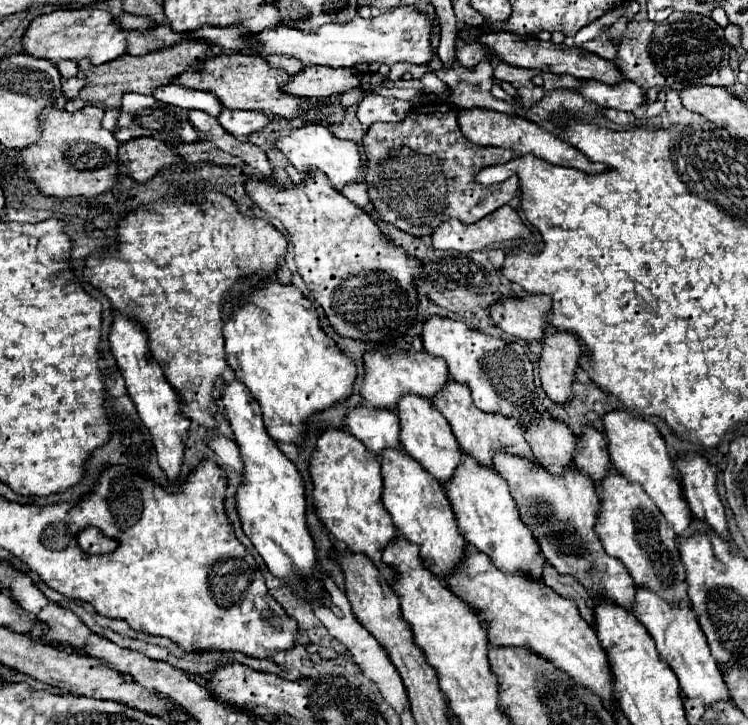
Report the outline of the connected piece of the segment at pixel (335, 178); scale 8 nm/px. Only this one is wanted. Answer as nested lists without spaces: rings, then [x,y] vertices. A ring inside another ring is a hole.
[[[306,123],[300,129],[294,129],[290,135],[280,137],[276,147],[288,157],[288,161],[306,177],[312,169],[322,171],[336,189],[356,181],[358,177],[358,147],[354,141],[342,141],[334,133],[330,133],[320,123]]]

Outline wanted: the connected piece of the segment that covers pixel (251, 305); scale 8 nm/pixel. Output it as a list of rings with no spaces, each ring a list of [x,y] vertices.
[[[268,283],[264,289],[260,291],[252,291],[248,295],[242,297],[242,301],[238,305],[230,305],[226,303],[224,307],[224,339],[226,339],[226,361],[228,365],[234,369],[236,373],[236,379],[240,383],[244,383],[250,393],[254,395],[254,399],[260,403],[262,407],[262,417],[264,417],[264,425],[266,425],[266,431],[268,435],[274,439],[274,441],[280,441],[280,443],[294,443],[294,445],[300,445],[306,437],[306,421],[314,415],[314,413],[320,413],[340,401],[346,401],[350,395],[352,395],[352,387],[354,387],[354,381],[356,381],[356,363],[344,355],[338,345],[322,331],[320,323],[318,323],[318,315],[316,315],[316,309],[310,307],[312,303],[300,293],[300,289],[296,289],[294,285],[280,285],[280,283]]]

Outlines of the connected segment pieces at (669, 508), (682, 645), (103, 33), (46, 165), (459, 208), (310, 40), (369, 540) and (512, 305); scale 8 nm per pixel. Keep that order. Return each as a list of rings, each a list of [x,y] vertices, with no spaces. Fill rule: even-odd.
[[[612,411],[604,417],[604,429],[608,437],[608,451],[612,451],[612,465],[616,467],[616,471],[624,475],[630,483],[642,485],[642,489],[648,493],[648,497],[656,503],[656,507],[662,511],[666,521],[672,525],[674,533],[682,535],[692,521],[692,513],[686,503],[686,497],[682,495],[682,487],[678,479],[680,473],[674,469],[666,443],[660,431],[656,429],[656,425],[632,417],[624,411]]]
[[[638,587],[636,617],[652,635],[660,655],[668,661],[672,671],[678,675],[680,689],[686,699],[700,699],[706,707],[712,707],[718,701],[728,701],[730,693],[724,683],[724,673],[720,671],[718,663],[712,659],[710,647],[704,639],[704,633],[700,631],[700,625],[696,623],[696,615],[690,605],[672,607],[664,603],[664,599],[660,599],[658,595],[652,595],[652,591],[640,591]]]
[[[80,7],[80,9],[54,9],[50,13],[38,15],[24,39],[22,45],[26,53],[42,59],[72,59],[80,61],[88,57],[92,63],[108,63],[126,53],[126,31],[118,25],[118,19],[100,7]]]
[[[92,105],[82,107],[76,113],[58,111],[54,107],[46,107],[40,113],[44,135],[32,147],[22,149],[22,159],[28,179],[32,179],[44,195],[96,197],[118,183],[118,141],[102,127],[102,117],[104,109]]]
[[[434,101],[414,107],[400,123],[378,121],[370,125],[364,137],[366,183],[378,219],[408,235],[422,237],[432,235],[448,219],[460,219],[464,225],[476,223],[516,197],[516,175],[496,185],[480,185],[474,177],[486,165],[502,165],[518,155],[510,149],[470,143],[460,131],[458,113],[458,107]]]
[[[404,5],[394,7],[390,11],[384,11],[376,17],[362,19],[354,17],[348,23],[328,23],[320,27],[318,33],[302,33],[292,27],[272,27],[264,29],[258,37],[264,43],[262,55],[288,55],[300,59],[304,65],[328,65],[328,67],[352,67],[360,73],[360,67],[372,67],[374,69],[382,63],[394,65],[398,61],[408,61],[416,65],[424,65],[432,61],[432,29],[436,19],[430,19],[426,13]]]
[[[324,429],[310,461],[310,475],[314,483],[314,507],[326,529],[346,543],[348,551],[364,553],[378,569],[390,569],[394,577],[394,569],[382,561],[382,551],[398,537],[398,531],[382,505],[382,475],[376,455],[362,447],[354,435]]]
[[[522,295],[494,303],[490,307],[490,317],[504,333],[528,343],[542,343],[550,327],[546,321],[550,309],[552,299],[548,299],[548,295]]]

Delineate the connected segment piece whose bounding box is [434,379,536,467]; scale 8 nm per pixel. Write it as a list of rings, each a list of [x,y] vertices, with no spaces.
[[[448,381],[448,387],[444,387],[444,391],[440,391],[440,395],[436,395],[434,399],[434,407],[446,417],[446,421],[452,427],[454,437],[458,439],[462,451],[466,455],[470,455],[472,459],[476,459],[476,463],[480,463],[482,467],[492,467],[492,459],[496,453],[510,453],[510,455],[518,455],[524,457],[526,461],[534,463],[534,455],[532,449],[528,447],[526,439],[524,439],[524,429],[514,421],[514,419],[504,419],[500,415],[488,415],[484,411],[480,411],[470,397],[468,387],[456,383],[456,381]]]

